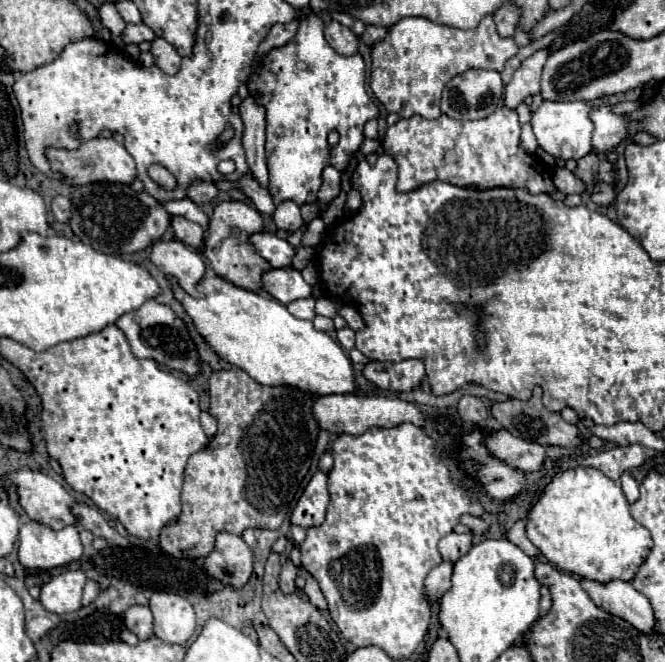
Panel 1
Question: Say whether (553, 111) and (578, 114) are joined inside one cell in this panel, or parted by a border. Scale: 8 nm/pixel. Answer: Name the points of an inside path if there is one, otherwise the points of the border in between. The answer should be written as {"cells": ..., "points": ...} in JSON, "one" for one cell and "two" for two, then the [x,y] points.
{"cells":"one","points":[[565,110]]}

